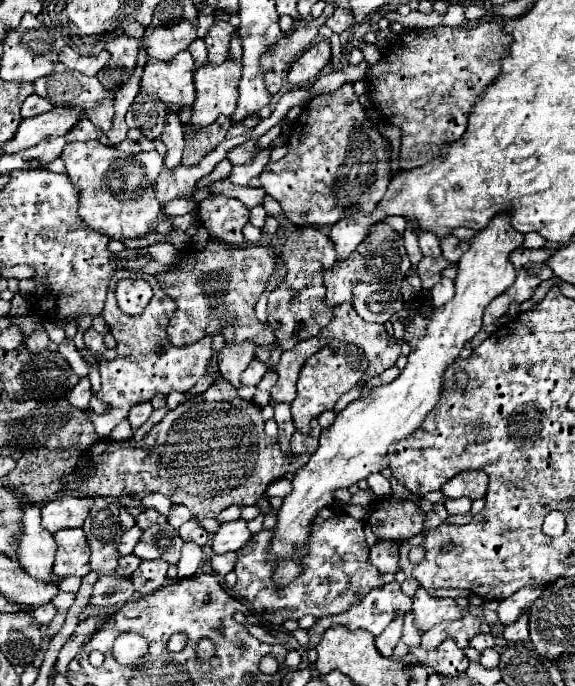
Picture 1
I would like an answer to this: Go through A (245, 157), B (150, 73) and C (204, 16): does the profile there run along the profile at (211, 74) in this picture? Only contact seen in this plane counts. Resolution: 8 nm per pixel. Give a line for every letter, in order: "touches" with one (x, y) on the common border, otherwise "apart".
A: apart
B: touches (194, 87)
C: apart

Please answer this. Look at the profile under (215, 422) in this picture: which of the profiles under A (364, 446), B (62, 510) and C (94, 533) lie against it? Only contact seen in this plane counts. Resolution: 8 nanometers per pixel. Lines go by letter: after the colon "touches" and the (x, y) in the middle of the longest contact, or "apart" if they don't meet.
A: touches (304, 465)
B: touches (85, 496)
C: touches (106, 496)

